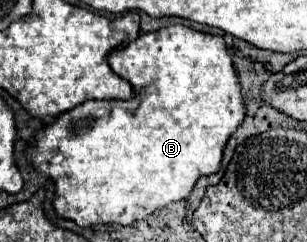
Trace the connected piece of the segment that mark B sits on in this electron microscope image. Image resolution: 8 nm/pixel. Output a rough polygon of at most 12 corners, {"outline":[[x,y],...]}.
{"outline":[[222,36],[118,48],[134,100],[34,138],[56,214],[128,226],[218,172],[246,118]]}

